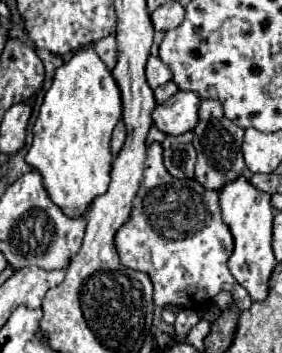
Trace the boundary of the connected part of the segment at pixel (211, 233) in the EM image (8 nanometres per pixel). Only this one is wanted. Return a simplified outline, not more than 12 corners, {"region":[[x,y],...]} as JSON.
{"region":[[147,148],[131,218],[115,234],[127,268],[165,306],[221,290],[253,304],[227,268],[233,236],[217,192],[173,178]]}

